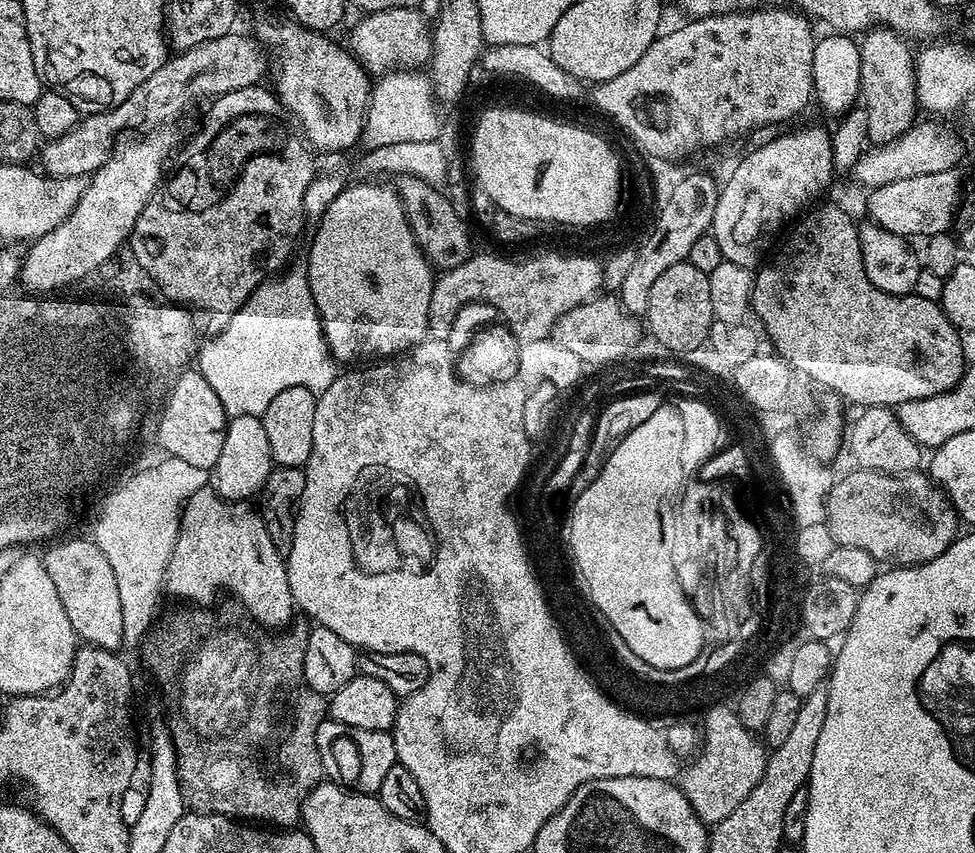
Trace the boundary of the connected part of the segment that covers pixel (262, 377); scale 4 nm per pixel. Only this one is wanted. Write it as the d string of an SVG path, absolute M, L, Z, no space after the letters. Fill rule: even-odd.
M289 266L259 284L248 301L236 313L227 317L224 326L224 332L199 349L198 369L208 385L218 394L225 412L231 417L263 417L270 402L283 390L290 390L290 386L302 386L306 390L328 388L337 378L338 364L332 358L332 351L328 348L320 325L320 315L310 294L307 267Z

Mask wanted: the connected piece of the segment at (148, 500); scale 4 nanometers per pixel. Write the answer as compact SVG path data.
M176 457L155 461L112 498L103 497L98 512L96 543L107 556L117 579L122 603L123 645L135 649L149 632L148 616L162 568L168 568L180 532L183 505L211 481L209 469L182 463Z

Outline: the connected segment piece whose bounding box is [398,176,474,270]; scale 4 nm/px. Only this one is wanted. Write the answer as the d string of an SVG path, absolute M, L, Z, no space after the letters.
M404 176L401 181L398 193L408 225L433 269L447 270L466 262L474 252L472 236L468 233L466 220L455 214L449 197L439 187L427 184L425 180Z

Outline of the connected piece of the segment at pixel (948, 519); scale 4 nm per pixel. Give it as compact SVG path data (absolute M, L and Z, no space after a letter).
M851 470L837 479L827 495L827 526L835 545L856 546L866 550L878 562L885 560L888 566L911 566L925 564L952 545L958 535L956 509L947 496L923 471L914 472L869 472Z

